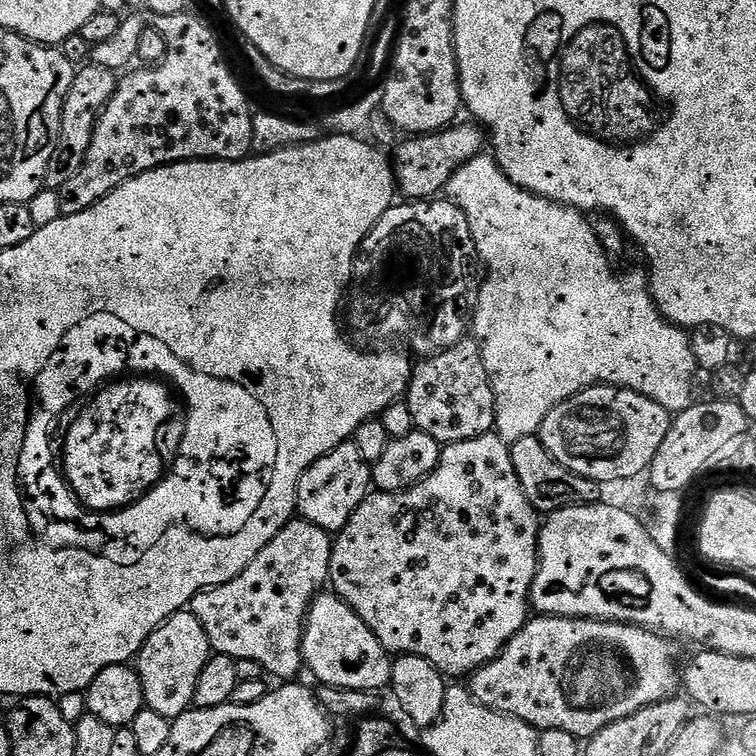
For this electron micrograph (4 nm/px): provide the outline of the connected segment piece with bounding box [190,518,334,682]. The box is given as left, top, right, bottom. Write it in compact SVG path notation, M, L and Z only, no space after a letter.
M293 518L286 527L268 543L242 570L238 578L226 582L217 588L208 588L193 598L190 610L202 622L206 638L212 643L213 653L229 656L231 660L249 660L258 662L270 677L277 676L277 681L288 682L302 670L304 664L303 634L308 608L329 579L328 567L332 561L333 537L326 530L314 526L309 520Z

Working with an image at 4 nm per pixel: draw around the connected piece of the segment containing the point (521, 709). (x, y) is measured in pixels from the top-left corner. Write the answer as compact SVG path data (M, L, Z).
M537 615L535 618L529 619L524 628L518 630L518 634L514 634L514 638L510 638L510 642L500 655L494 657L489 664L483 664L481 668L471 673L471 697L482 707L496 709L498 712L521 719L534 729L566 730L566 734L574 734L577 738L591 738L594 734L598 734L598 730L610 726L610 722L618 722L646 706L657 704L677 695L682 684L682 668L679 663L676 665L676 648L671 642L673 643L667 635L650 628L639 628L636 624L615 624L613 620L576 620L573 616Z

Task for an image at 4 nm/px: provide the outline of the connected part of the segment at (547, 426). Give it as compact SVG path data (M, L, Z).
M595 384L554 406L554 410L546 414L538 435L548 453L562 462L566 470L600 485L647 473L673 419L673 413L634 390Z

